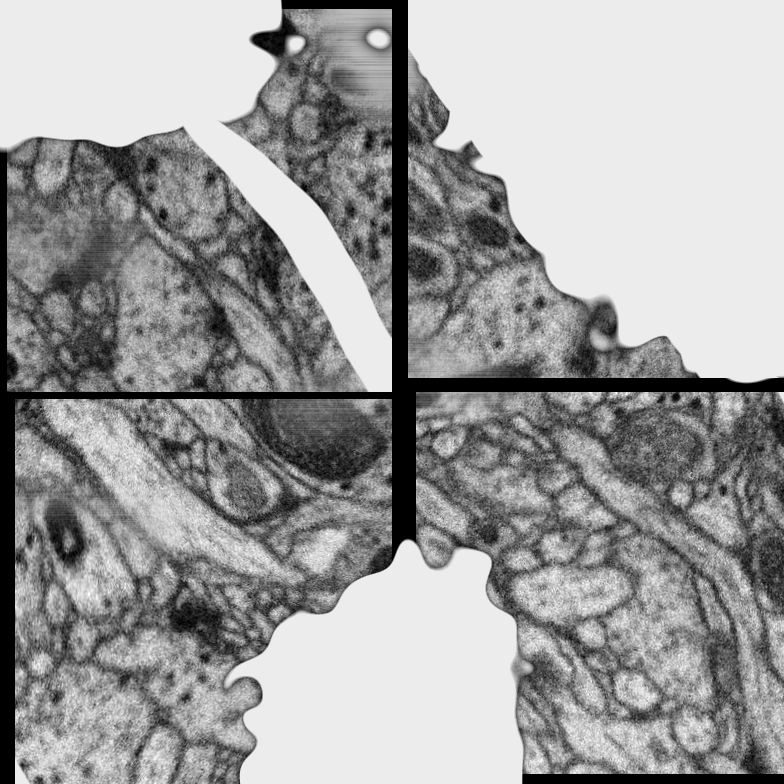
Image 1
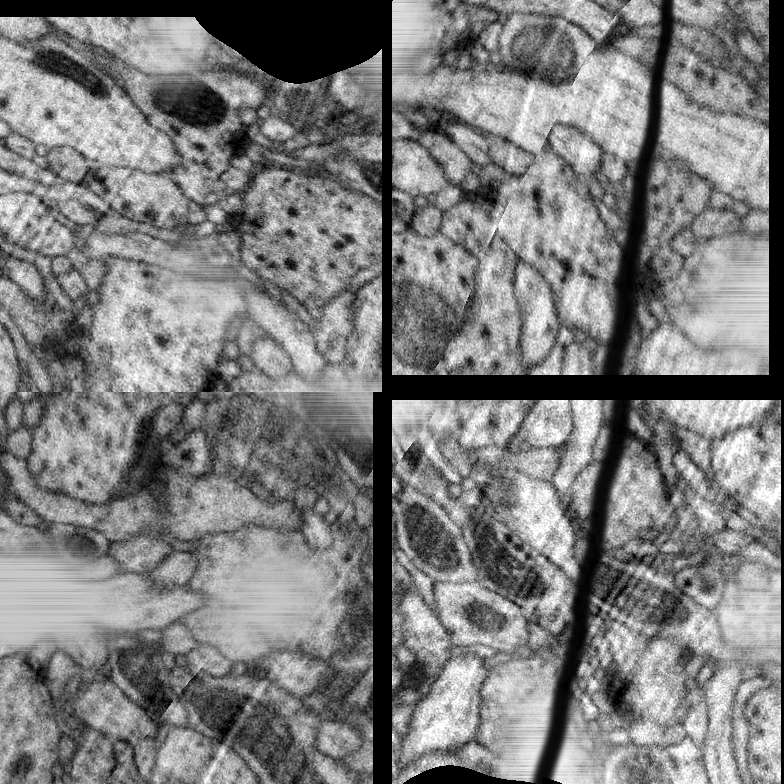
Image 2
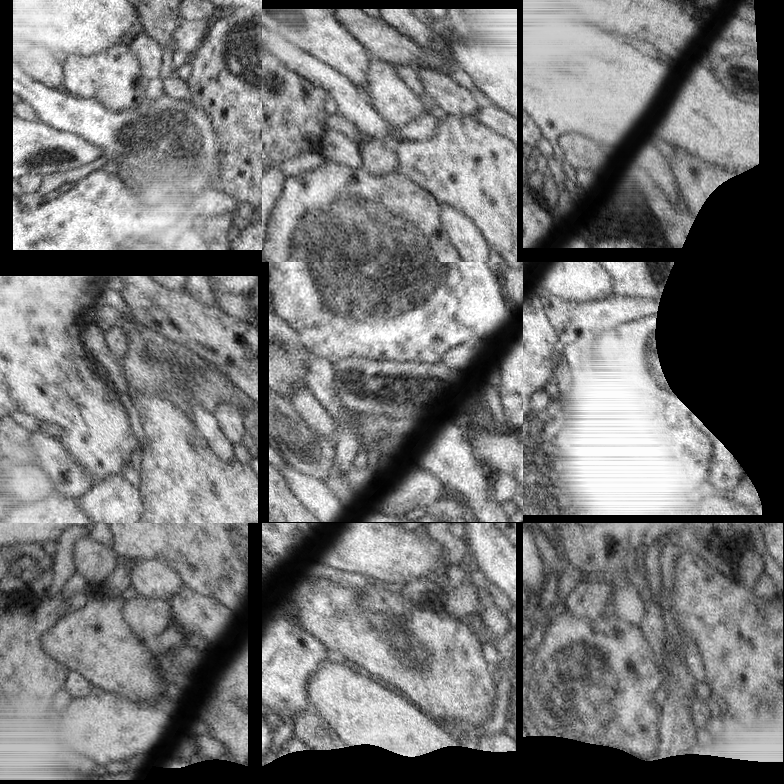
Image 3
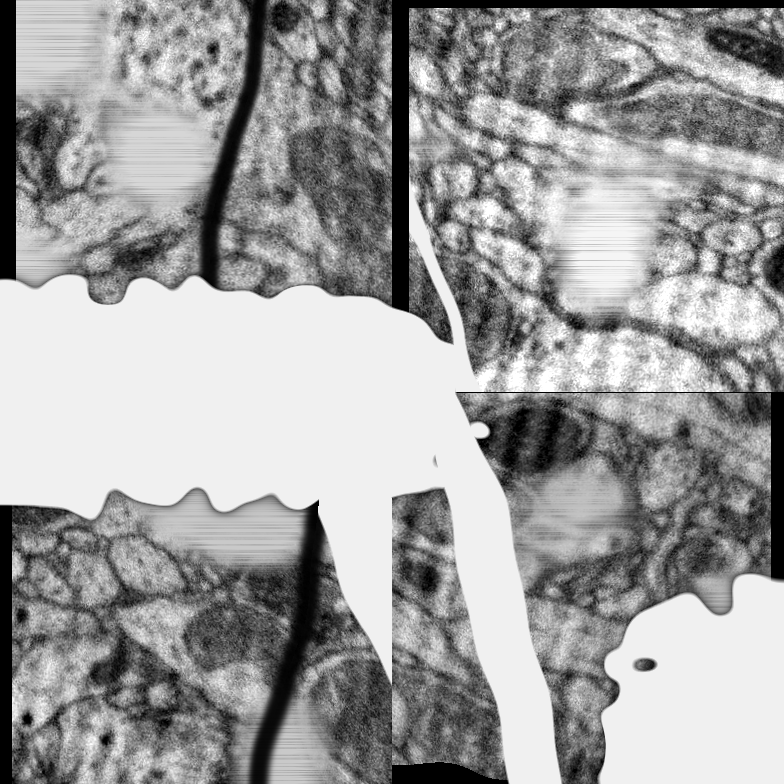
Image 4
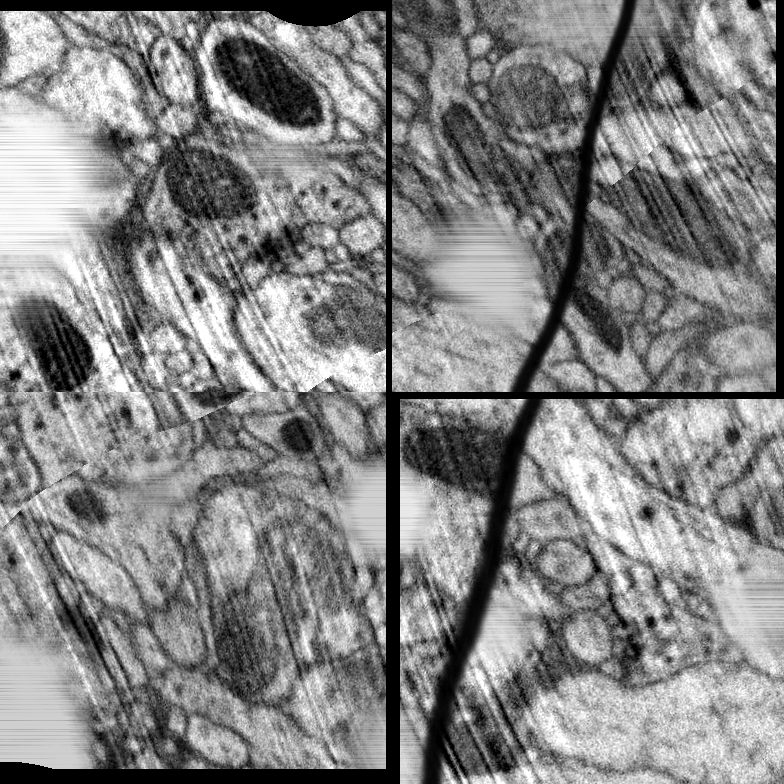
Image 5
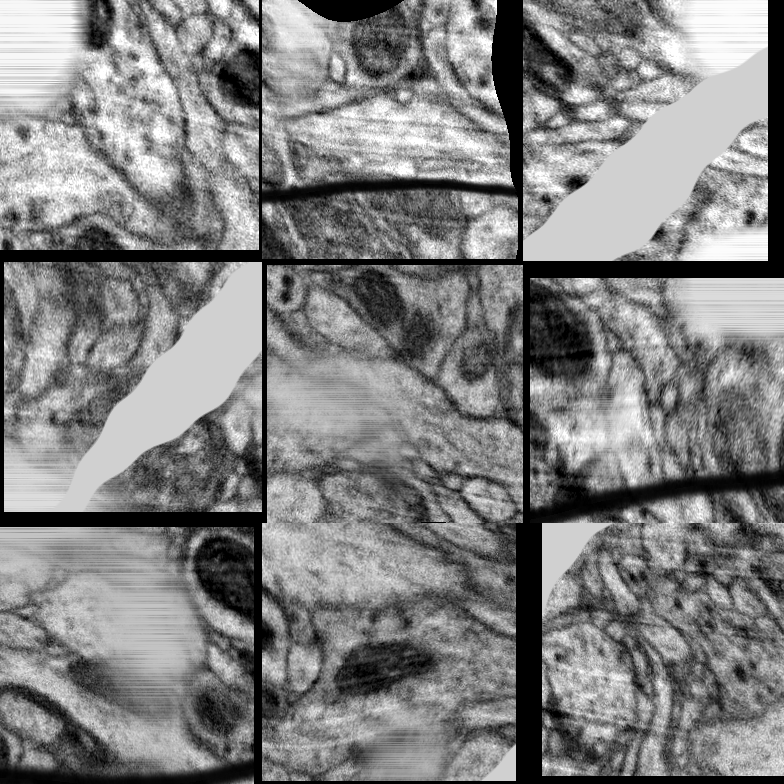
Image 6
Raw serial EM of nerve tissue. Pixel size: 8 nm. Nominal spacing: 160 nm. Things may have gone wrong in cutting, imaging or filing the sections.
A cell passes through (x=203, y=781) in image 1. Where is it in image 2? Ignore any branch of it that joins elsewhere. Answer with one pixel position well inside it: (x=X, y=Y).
(x=549, y=425)

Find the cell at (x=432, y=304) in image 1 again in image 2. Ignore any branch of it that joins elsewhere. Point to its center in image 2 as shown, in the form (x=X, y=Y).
(x=447, y=717)

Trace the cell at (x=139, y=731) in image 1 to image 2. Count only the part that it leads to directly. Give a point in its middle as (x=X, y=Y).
(x=422, y=329)

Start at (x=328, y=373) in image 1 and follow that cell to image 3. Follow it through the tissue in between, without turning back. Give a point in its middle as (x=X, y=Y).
(x=260, y=245)

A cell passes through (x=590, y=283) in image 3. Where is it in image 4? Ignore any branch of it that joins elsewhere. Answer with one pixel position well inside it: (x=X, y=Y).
(x=720, y=314)

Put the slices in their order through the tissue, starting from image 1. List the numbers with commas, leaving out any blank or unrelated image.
1, 2, 3, 4, 5, 6

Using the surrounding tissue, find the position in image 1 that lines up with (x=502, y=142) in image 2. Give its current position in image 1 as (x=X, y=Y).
(x=177, y=561)

